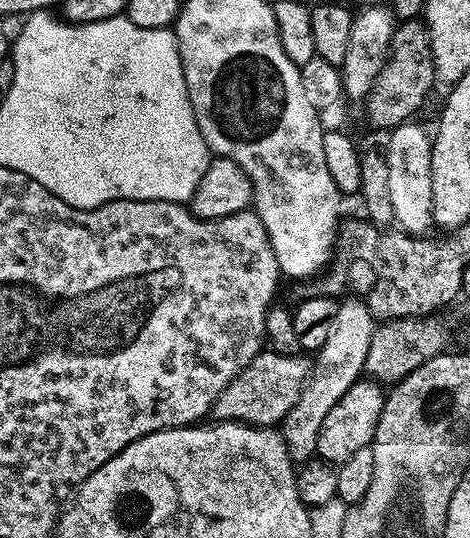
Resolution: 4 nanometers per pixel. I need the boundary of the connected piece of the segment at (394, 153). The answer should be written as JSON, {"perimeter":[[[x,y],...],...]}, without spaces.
{"perimeter":[[[416,122],[401,123],[393,128],[388,135],[389,142],[385,147],[388,160],[388,188],[390,189],[391,206],[396,225],[404,232],[414,237],[424,237],[433,225],[433,204],[431,185],[431,152],[432,139],[429,132],[425,132]]]}

